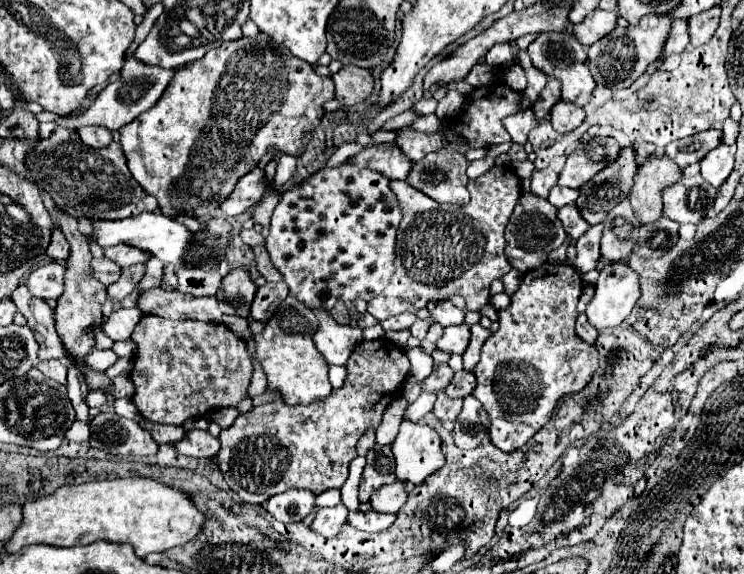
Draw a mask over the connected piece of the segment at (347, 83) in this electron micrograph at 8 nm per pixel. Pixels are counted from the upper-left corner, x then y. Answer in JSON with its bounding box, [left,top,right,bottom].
[331,66,373,106]

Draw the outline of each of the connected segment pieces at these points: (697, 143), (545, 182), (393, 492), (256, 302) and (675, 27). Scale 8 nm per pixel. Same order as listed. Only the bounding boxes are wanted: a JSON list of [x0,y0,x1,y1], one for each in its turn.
[[665,130,721,168],[531,168,557,198],[369,482,407,514],[249,282,289,322],[663,20,689,56]]

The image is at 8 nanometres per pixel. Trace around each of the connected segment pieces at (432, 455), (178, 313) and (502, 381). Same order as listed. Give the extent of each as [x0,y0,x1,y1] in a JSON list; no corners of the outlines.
[[391,420,445,484],[137,290,223,322],[473,262,597,452]]

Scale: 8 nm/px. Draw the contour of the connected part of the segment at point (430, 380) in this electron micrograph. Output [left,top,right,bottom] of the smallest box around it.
[423,364,453,392]

